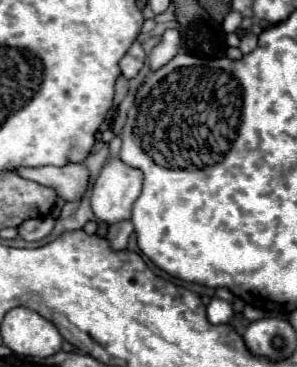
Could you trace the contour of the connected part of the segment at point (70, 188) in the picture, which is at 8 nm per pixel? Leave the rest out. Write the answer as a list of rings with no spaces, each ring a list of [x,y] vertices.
[[[67,163],[63,167],[19,169],[17,175],[53,187],[63,201],[79,201],[89,187],[89,169],[83,163]]]

